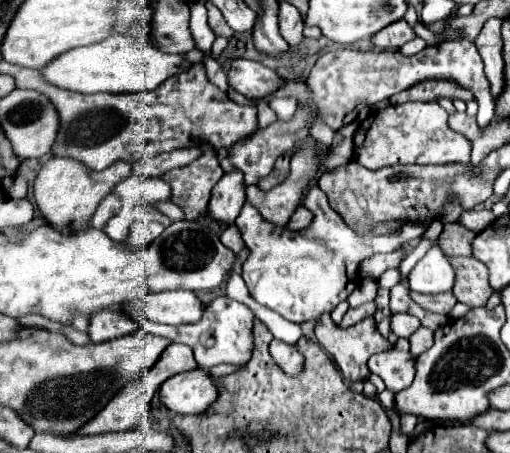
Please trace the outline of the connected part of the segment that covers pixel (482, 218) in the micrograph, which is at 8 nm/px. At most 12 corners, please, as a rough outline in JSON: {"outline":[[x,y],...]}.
{"outline":[[492,210],[464,212],[462,226],[482,232],[492,224]]}

